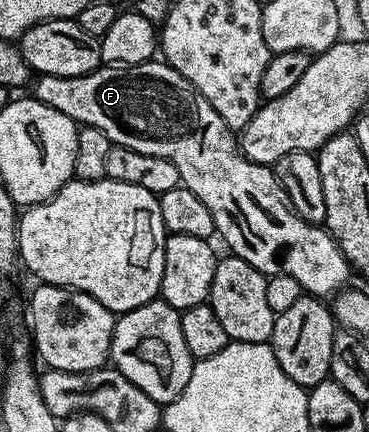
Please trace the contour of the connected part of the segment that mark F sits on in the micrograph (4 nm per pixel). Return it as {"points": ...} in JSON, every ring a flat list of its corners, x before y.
{"points":[[151,61,141,63,140,65,132,65,131,67,120,67,117,65,103,65,97,71,88,73,87,75,77,75,76,77,56,77,55,75,38,75,33,80,32,88,33,98,39,99,44,105,52,105,52,109,60,109,60,113,64,113,64,117,73,119,75,123,84,127,95,127,100,129,109,137,111,144,127,147,128,149,136,149,136,153,148,153,152,157,164,157,168,161,172,161,172,165,176,165,178,177,181,186,186,187,192,193,196,193,196,197,200,197,200,201,204,201,204,205,208,205,208,213,212,213,212,221,214,222,214,230,227,243,229,254,240,257,244,261,248,261,248,265,252,265,261,275,273,277,273,275,283,275,284,278,294,278,296,282,302,286,301,290,307,295,315,297,333,297,347,286,346,283,352,276,352,268,350,262,344,257,344,253,336,245,336,241,331,237,325,226,309,223,302,220,294,211,293,205,290,203,289,195,282,188,281,181,275,172,271,170,265,163,254,163,245,153,242,152,239,140,236,138,235,132,227,127,225,121,220,117,220,113,216,113,216,109,212,109,212,105,206,100,193,85,179,73,175,67,170,66,165,61]]}

